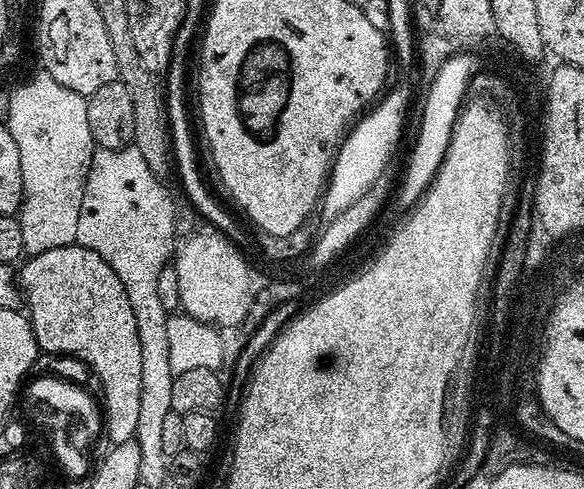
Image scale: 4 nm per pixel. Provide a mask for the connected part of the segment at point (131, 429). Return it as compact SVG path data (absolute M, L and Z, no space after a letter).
M78 243L59 246L55 250L45 250L43 254L39 254L38 256L29 256L21 266L22 268L19 268L19 285L21 291L24 293L24 303L27 305L29 325L33 328L38 349L42 353L50 353L57 358L60 358L60 356L81 356L83 363L90 364L93 367L93 370L91 370L92 375L97 377L102 383L104 431L107 433L107 436L109 432L110 441L113 444L122 444L134 439L137 435L137 427L139 426L139 397L141 397L139 326L135 326L135 310L131 310L131 302L127 298L127 290L123 290L123 282L119 282L119 274L115 274L115 270L111 270L111 266L107 266L107 262L103 262L103 258L99 258L99 254L95 254L95 250L87 250L83 245Z

